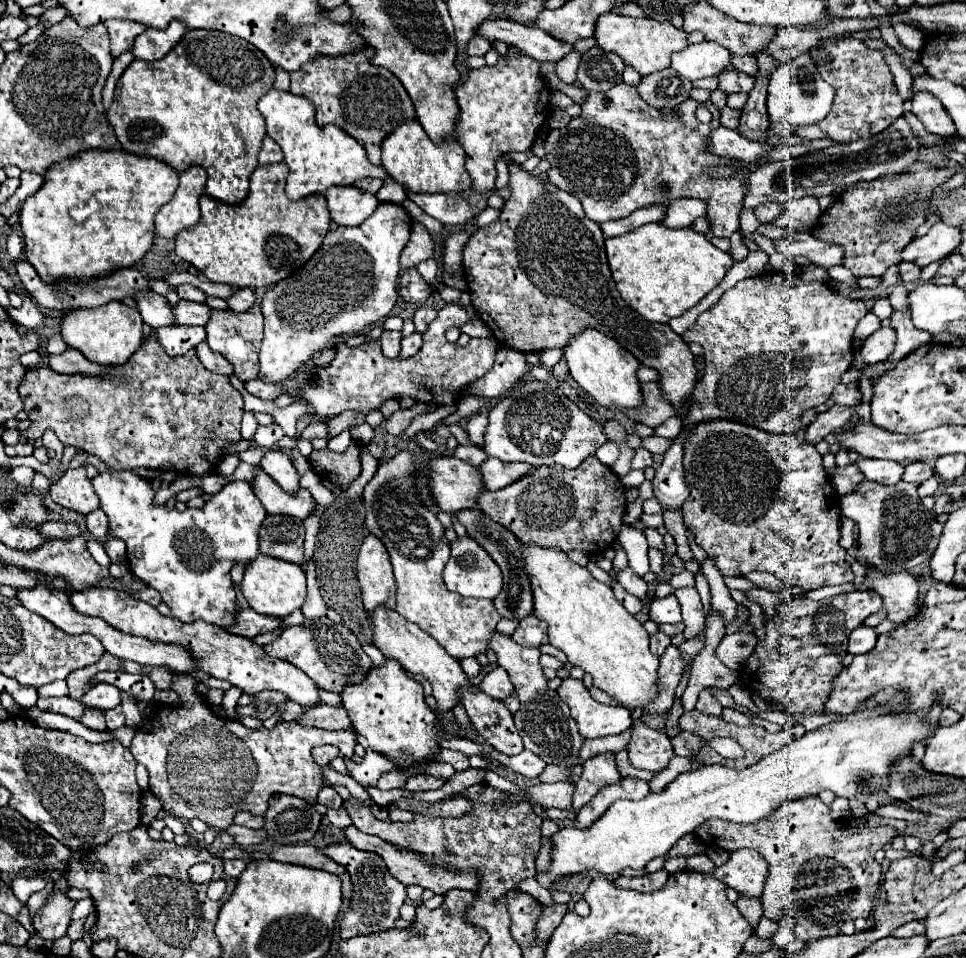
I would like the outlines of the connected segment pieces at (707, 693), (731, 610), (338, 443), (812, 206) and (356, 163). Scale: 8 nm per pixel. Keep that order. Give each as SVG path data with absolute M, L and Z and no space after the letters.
M704 688L704 690L700 692L700 698L698 698L698 704L696 704L696 710L704 712L704 714L714 714L714 716L720 716L722 706L720 706L720 702L712 696L712 690Z
M708 558L708 560L702 564L702 572L706 574L708 584L710 584L712 610L714 610L716 614L720 614L726 624L730 624L730 622L736 618L736 602L730 598L730 590L726 588L726 584L724 584L724 580L722 580L722 574L716 572L716 566L712 564L712 558Z
M342 432L342 434L338 434L336 438L332 438L332 440L328 440L327 448L333 452L342 453L346 448L348 448L348 444L350 444L350 432Z
M804 196L800 200L792 200L782 210L782 214L770 224L778 226L778 228L802 228L810 222L816 222L818 216L820 216L818 200L814 196Z
M272 88L258 100L258 110L266 120L268 136L280 144L284 162L290 168L286 180L286 196L290 200L300 200L310 194L324 194L330 186L350 186L366 176L380 180L386 178L386 170L382 166L372 166L366 158L366 150L352 136L334 124L324 128L316 124L314 104L308 98Z

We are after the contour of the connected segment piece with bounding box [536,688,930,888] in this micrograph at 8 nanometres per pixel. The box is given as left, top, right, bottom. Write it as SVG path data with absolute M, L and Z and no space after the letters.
M888 688L880 694L876 694L872 700L868 700L862 708L862 712L850 714L842 720L830 722L826 726L820 726L818 730L806 732L802 738L794 740L792 744L780 748L778 752L762 758L754 766L736 770L722 764L702 766L694 772L684 772L672 784L668 784L662 792L654 794L650 792L642 800L616 800L592 828L562 828L552 838L552 866L546 874L536 876L540 886L550 888L554 880L566 874L576 874L582 870L598 870L604 876L620 874L622 868L644 868L650 860L658 856L666 856L666 852L686 834L692 834L702 822L710 818L722 818L732 820L738 824L754 824L756 820L770 818L772 812L788 798L804 798L804 796L816 796L822 790L830 790L836 796L848 798L848 800L860 800L866 802L870 794L876 794L880 790L886 790L888 786L888 768L896 758L900 758L904 752L910 752L914 742L920 742L928 734L928 722L926 718L918 716L902 716L896 718L894 712L904 712L904 694L900 694L894 688Z

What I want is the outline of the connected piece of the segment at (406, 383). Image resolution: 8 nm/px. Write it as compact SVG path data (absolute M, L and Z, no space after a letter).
M446 304L422 335L420 351L406 360L384 360L380 352L380 340L364 342L356 348L338 342L334 346L334 360L328 366L316 368L306 382L298 382L294 392L298 400L308 404L312 414L324 420L330 420L346 410L368 414L372 410L378 410L390 398L412 398L430 406L452 406L464 396L468 384L476 382L492 368L496 354L494 338L472 338L466 346L458 346L446 340L444 332L450 326L462 326L468 320L470 316L466 306Z

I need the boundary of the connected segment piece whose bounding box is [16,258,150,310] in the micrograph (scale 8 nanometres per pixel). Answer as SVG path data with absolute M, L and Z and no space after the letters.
M20 258L20 260L16 260L16 272L18 272L18 276L20 276L26 292L34 300L34 304L42 306L42 308L50 308L50 310L94 308L94 306L108 304L110 300L124 300L124 298L134 298L140 292L150 292L150 282L136 268L124 268L124 270L118 270L118 272L106 276L106 278L98 278L98 280L90 280L90 282L62 280L58 284L46 284L46 282L40 280L40 276L30 266L30 262L26 262L26 260Z

